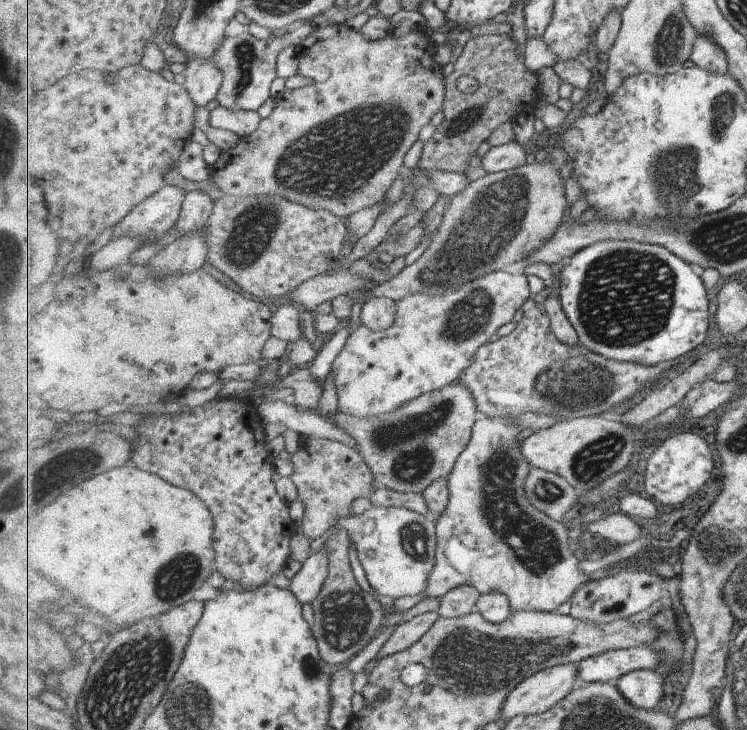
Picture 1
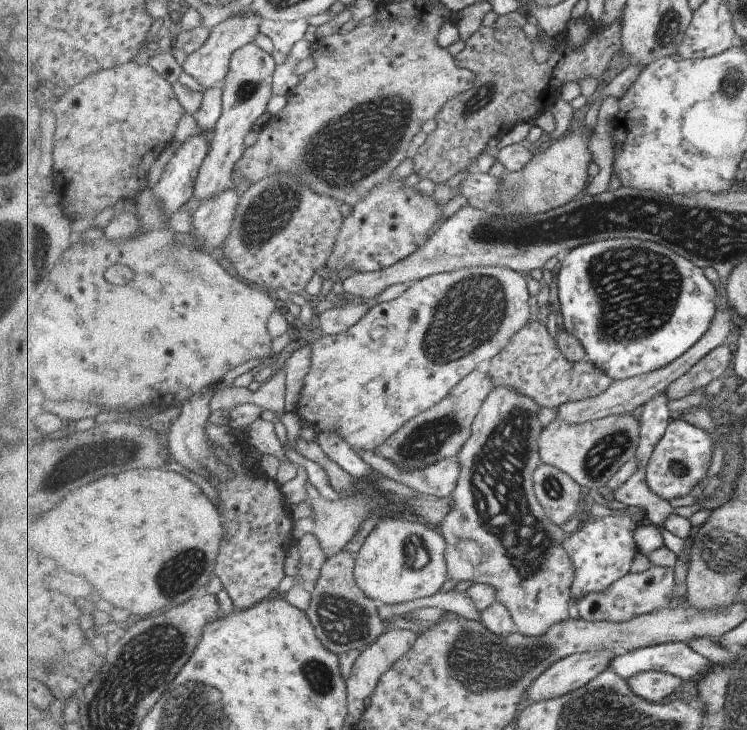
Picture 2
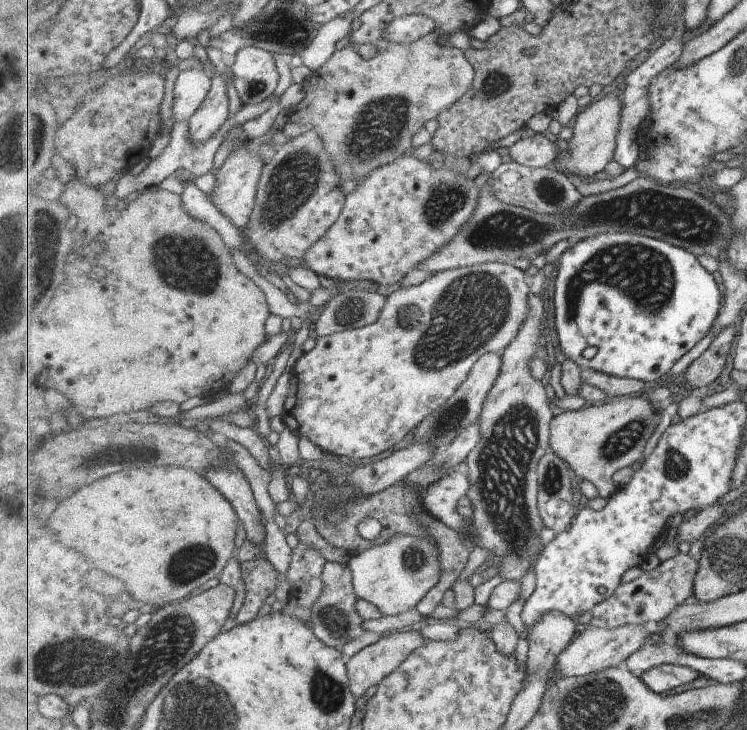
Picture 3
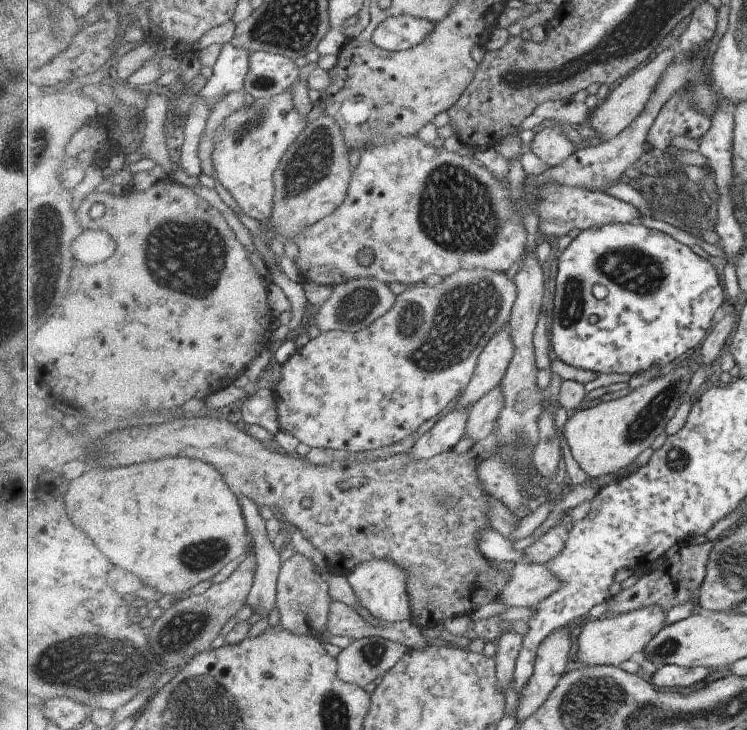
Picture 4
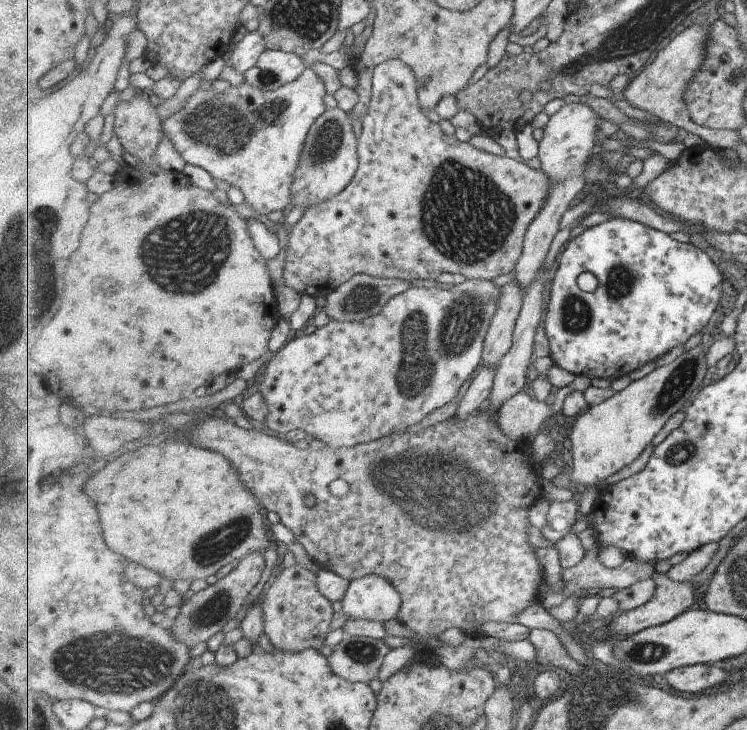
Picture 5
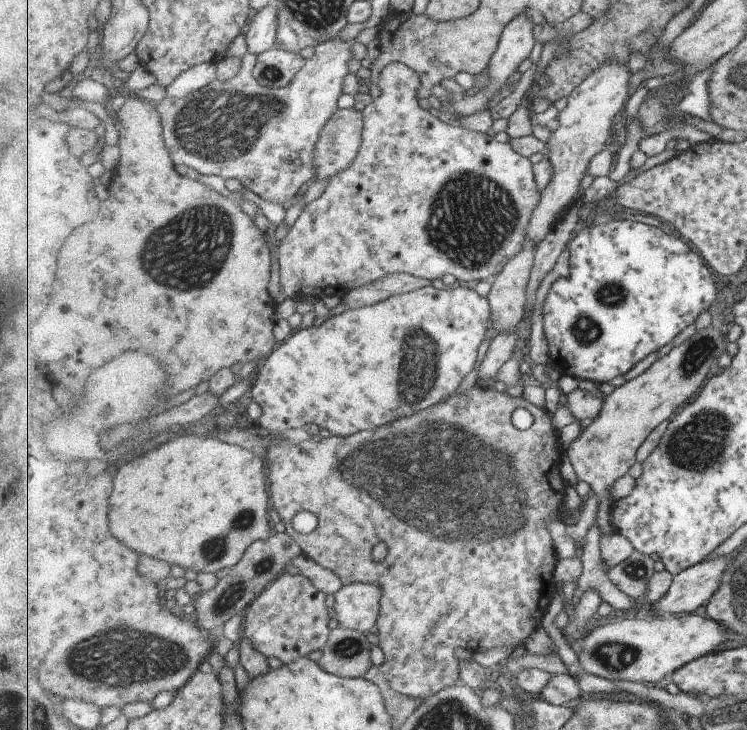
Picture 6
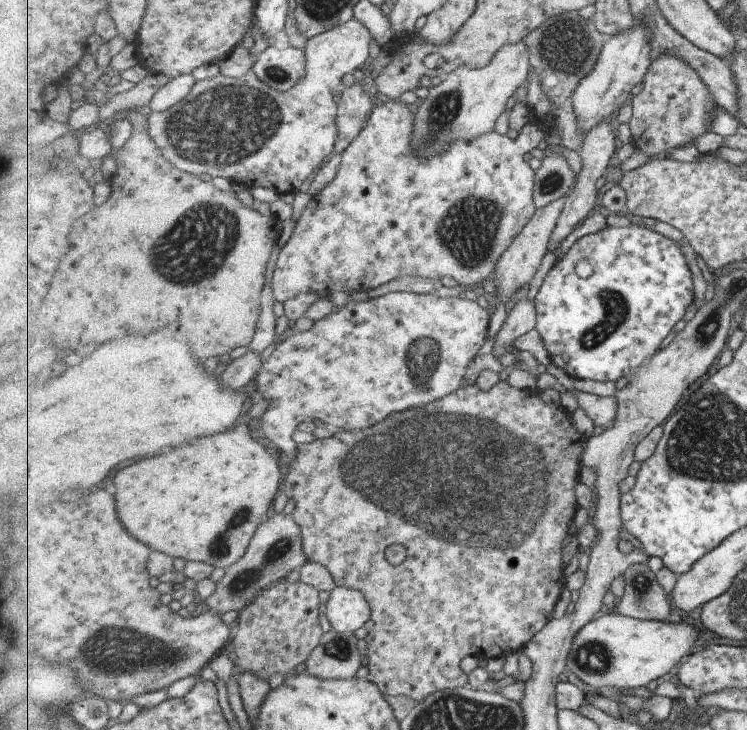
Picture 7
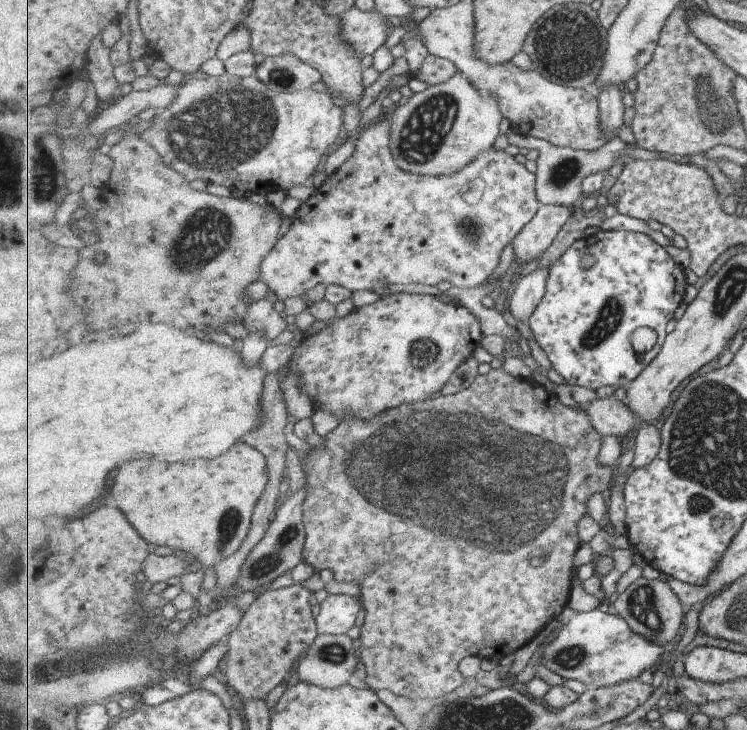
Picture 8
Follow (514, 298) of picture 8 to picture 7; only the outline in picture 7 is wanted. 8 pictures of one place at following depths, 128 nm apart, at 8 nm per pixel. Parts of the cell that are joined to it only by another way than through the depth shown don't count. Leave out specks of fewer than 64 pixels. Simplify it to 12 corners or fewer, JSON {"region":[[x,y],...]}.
{"region":[[520,299],[494,336],[492,356],[515,353],[537,326],[535,300]]}

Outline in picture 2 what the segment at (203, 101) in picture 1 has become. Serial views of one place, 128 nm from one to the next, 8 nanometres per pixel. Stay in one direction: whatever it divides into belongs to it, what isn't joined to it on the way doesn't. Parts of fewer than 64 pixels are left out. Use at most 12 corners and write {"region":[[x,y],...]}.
{"region":[[250,6],[211,28],[181,66],[221,89],[233,53],[255,42],[261,16]]}

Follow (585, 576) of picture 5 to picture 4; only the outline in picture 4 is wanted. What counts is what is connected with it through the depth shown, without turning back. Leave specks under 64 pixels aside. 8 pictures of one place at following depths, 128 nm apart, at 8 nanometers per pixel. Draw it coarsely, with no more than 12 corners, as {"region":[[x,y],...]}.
{"region":[[542,562],[517,563],[498,604],[539,606],[563,588]]}

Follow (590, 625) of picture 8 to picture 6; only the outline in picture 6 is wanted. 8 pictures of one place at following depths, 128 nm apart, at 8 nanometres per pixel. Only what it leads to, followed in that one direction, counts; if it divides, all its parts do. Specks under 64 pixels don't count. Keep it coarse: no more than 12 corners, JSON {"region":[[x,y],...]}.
{"region":[[699,614],[619,620],[578,658],[609,680],[659,682],[731,633]]}

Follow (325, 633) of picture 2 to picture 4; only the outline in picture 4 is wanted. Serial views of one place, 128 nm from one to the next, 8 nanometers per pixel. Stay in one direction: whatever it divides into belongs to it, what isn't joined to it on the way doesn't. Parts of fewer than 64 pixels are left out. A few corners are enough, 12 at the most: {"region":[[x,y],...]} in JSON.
{"region":[[331,602],[326,630],[355,641],[389,638],[410,650],[429,648],[410,620],[373,624],[355,609]]}

